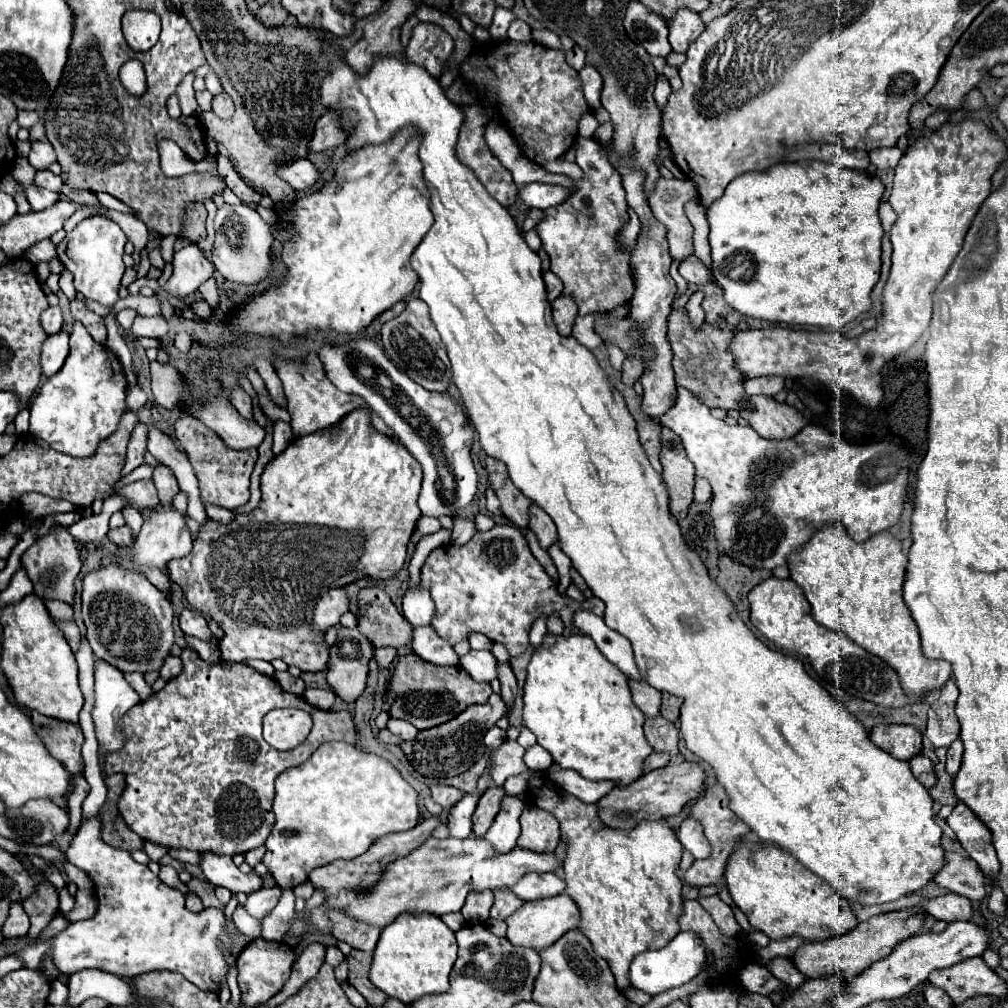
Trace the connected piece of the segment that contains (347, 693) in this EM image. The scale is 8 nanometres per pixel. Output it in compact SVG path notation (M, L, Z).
M339 629L335 647L329 647L327 683L345 703L355 703L365 691L373 645L357 629Z

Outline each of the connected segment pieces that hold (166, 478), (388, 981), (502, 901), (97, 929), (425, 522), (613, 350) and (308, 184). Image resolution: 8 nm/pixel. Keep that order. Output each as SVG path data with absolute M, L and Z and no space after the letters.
M157 465L155 467L153 483L155 483L157 491L159 491L159 501L161 503L171 503L173 497L177 495L177 491L179 491L173 471L169 467L165 467L165 465Z
M399 915L395 923L381 931L379 943L373 951L369 969L369 981L387 993L409 1005L415 999L431 993L443 993L449 987L449 971L457 959L455 933L435 915Z
M497 889L495 891L495 903L491 907L493 919L507 919L513 911L517 911L525 901L519 899L511 889Z
M85 637L81 639L81 649L77 651L75 657L77 657L77 663L79 663L79 685L81 685L81 691L83 691L83 697L85 697L85 705L83 705L83 709L79 713L79 725L81 725L83 735L85 735L83 761L85 761L85 779L91 785L91 793L83 801L83 817L85 817L85 821L81 823L77 835L71 841L71 847L67 849L67 859L73 865L77 865L79 869L85 869L85 873L93 879L95 895L99 899L99 909L91 919L71 923L65 931L61 931L53 939L37 943L35 947L29 947L29 949L21 951L19 957L25 961L27 969L37 971L43 955L53 953L55 965L57 965L57 969L61 973L75 973L75 971L93 967L93 969L109 971L113 975L121 975L123 979L131 979L131 977L137 977L141 973L163 971L165 969L165 971L181 973L187 981L191 981L193 985L197 985L203 991L219 991L221 981L227 979L227 965L225 965L223 955L219 951L219 941L223 941L227 945L227 949L229 949L229 937L225 935L225 911L215 909L215 907L207 907L201 913L191 913L185 907L185 895L179 889L167 887L165 883L161 883L155 877L155 873L151 873L151 869L147 865L135 863L127 851L115 849L115 847L111 847L111 845L107 845L107 843L103 843L99 839L101 823L97 819L97 811L103 807L107 789L105 789L103 773L101 773L101 767L99 767L99 757L97 757L99 743L97 743L97 737L95 737L95 727L93 727L93 717L91 717L93 703L95 703L95 695L93 695L93 671L95 671L93 651L91 651Z
M421 517L417 529L419 529L423 535L429 535L429 533L439 531L439 529L441 529L441 523L439 523L437 519L431 519L431 517Z
M607 343L607 351L609 351L611 367L613 367L613 369L617 369L617 371L621 371L621 365L623 365L623 359L625 359L623 351L621 351L621 349L617 349L617 347L615 347L615 345L611 345L611 343Z
M297 159L287 167L279 167L279 173L297 191L309 191L321 179L321 173L315 169L315 165L309 159Z

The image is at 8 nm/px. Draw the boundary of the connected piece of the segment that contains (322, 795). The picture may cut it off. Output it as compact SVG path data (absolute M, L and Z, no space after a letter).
M341 741L323 743L315 751L315 755L311 755L305 763L285 769L275 779L275 789L277 789L273 799L275 827L265 841L267 853L263 857L263 863L267 865L275 883L283 889L283 895L271 914L262 920L261 937L268 941L279 942L283 940L296 916L295 895L292 892L295 885L307 881L307 875L315 867L329 865L335 859L355 859L363 855L367 847L381 835L413 829L419 817L419 803L417 803L417 791L399 775L399 771L391 763L387 763L377 755L355 749L355 745Z

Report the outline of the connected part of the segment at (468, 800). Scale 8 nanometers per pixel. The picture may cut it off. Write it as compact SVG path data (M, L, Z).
M465 795L451 811L447 817L447 827L451 837L457 839L465 839L471 835L473 829L473 813L475 813L475 805L477 805L477 797L475 795Z

